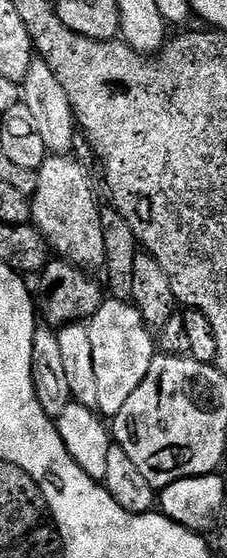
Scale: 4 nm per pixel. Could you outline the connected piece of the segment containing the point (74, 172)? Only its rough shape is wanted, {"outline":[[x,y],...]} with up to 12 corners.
{"outline":[[67,154],[37,169],[31,219],[56,257],[105,261],[87,172]]}

